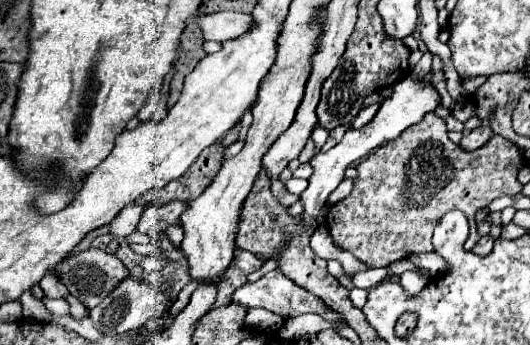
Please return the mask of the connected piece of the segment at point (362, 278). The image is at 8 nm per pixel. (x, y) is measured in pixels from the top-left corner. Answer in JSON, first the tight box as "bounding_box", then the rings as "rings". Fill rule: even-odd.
{"bounding_box":[351,268,393,290],"rings":[[[373,268],[373,270],[365,270],[365,272],[355,274],[351,280],[353,280],[353,284],[355,284],[357,288],[369,290],[369,288],[377,286],[379,282],[391,278],[391,276],[393,276],[393,274],[391,274],[389,270],[385,270],[385,268]]]}

